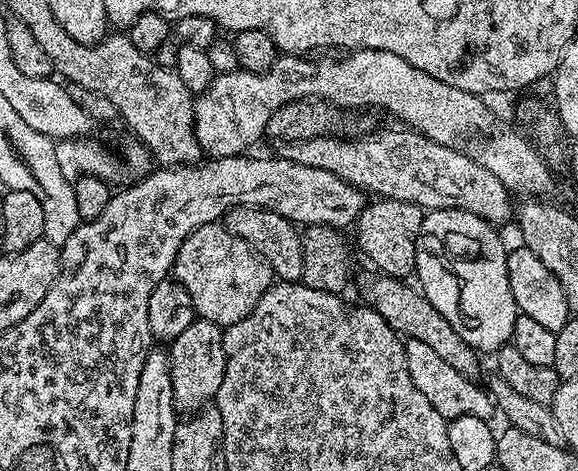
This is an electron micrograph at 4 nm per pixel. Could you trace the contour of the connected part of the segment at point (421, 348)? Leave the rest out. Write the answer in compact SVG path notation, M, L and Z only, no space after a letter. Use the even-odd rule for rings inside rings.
M408 339L403 349L405 350L405 366L409 366L409 378L413 378L413 386L417 386L421 394L425 394L425 398L432 404L433 410L441 414L441 418L450 422L462 416L472 416L490 421L491 415L493 417L496 415L495 401L492 400L487 388L472 377L453 370L453 366L449 366L449 362L444 362L425 342Z

